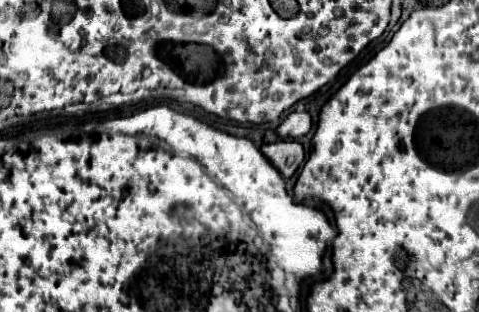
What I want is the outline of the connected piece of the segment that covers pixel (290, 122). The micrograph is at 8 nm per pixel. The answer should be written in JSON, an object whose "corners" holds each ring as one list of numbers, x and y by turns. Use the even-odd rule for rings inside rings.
{"corners":[[307,111,303,113,291,113,281,125,279,125,279,135,283,139,297,139,303,137,311,131,311,115]]}

